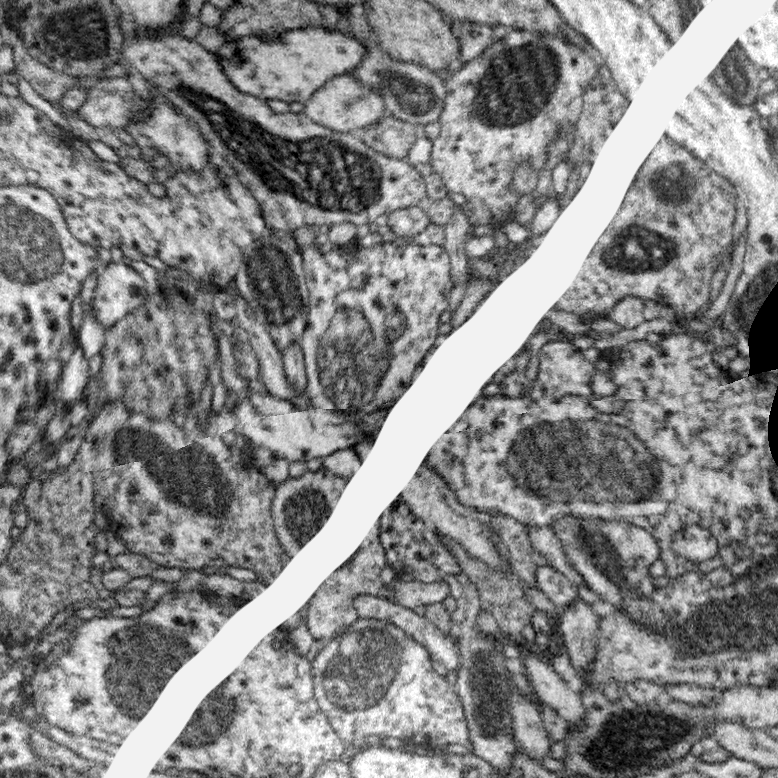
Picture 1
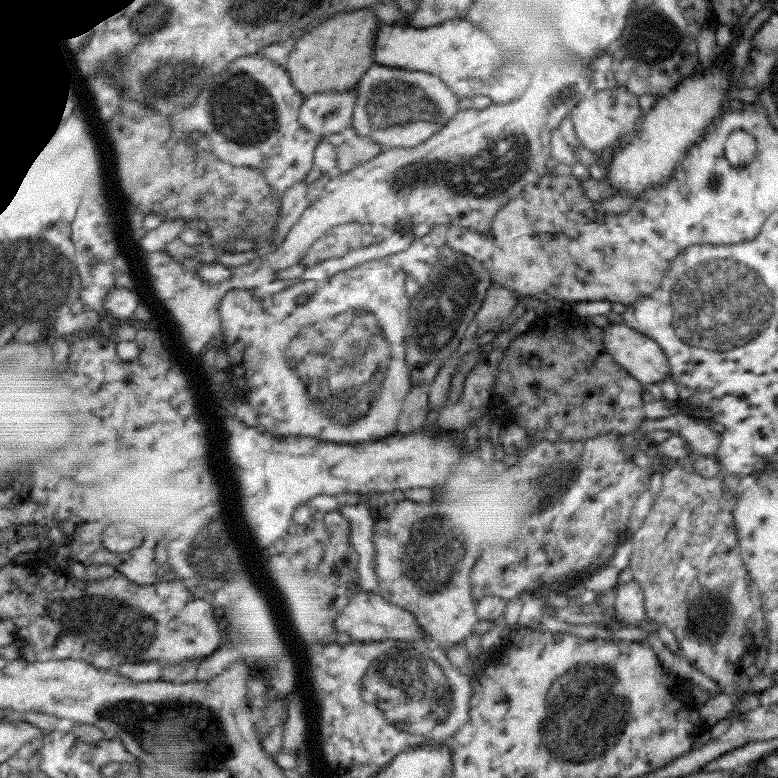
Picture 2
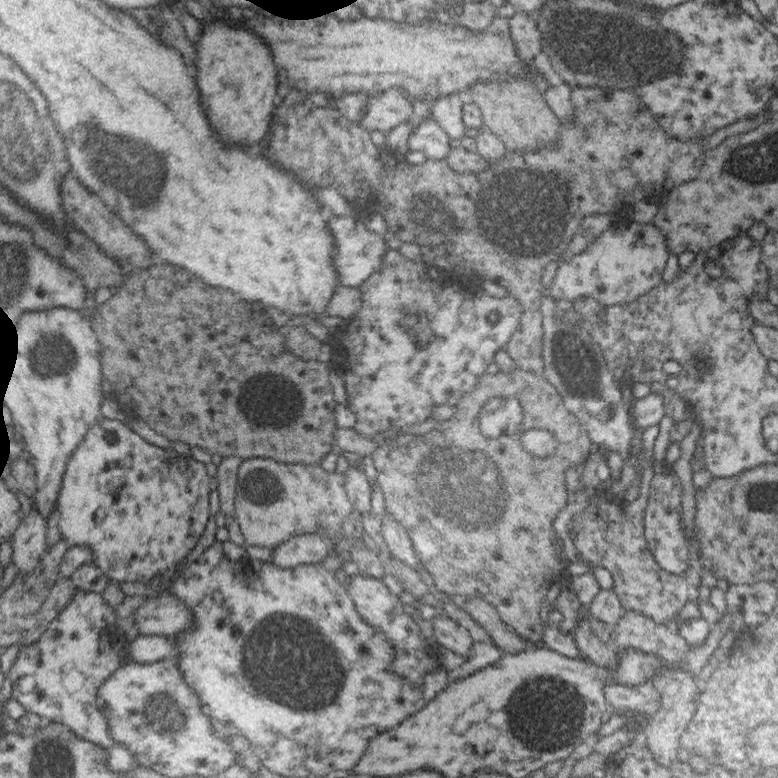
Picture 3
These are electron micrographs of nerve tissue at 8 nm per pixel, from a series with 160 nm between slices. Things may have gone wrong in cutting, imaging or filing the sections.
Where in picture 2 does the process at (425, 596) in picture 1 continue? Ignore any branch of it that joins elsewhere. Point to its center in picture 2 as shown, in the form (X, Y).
(368, 619)

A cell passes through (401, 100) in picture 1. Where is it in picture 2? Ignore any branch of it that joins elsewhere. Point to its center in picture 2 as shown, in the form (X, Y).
(325, 115)

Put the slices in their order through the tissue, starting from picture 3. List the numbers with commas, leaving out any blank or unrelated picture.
3, 2, 1

